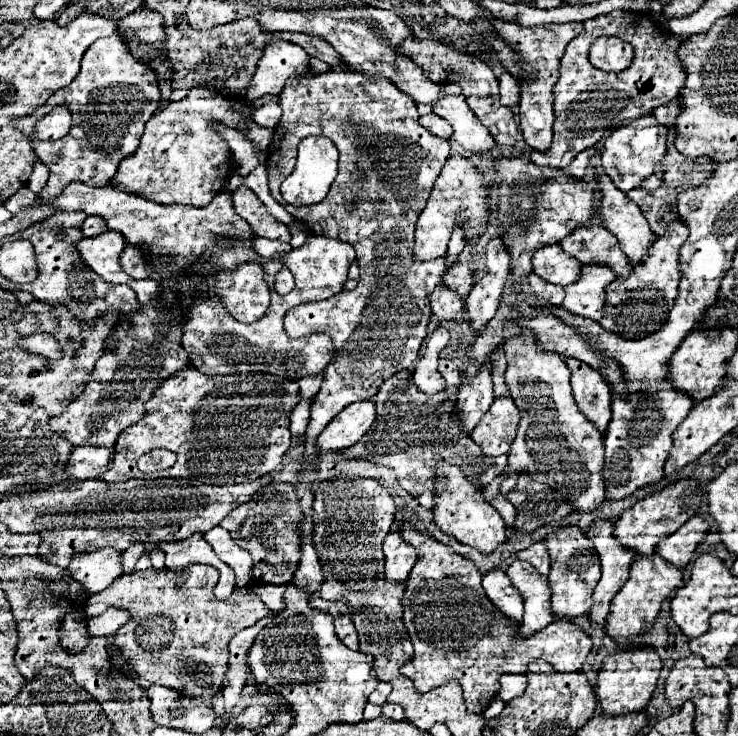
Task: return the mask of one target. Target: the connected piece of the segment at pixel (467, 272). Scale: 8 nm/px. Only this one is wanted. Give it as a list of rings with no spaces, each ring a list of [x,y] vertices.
[[[456,261],[456,263],[448,265],[448,269],[446,269],[444,277],[442,277],[442,283],[450,291],[458,293],[460,299],[466,299],[472,285],[474,285],[474,271],[468,267],[466,261]]]

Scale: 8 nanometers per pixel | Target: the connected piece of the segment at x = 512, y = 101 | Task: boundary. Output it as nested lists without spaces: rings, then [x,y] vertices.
[[[504,71],[500,75],[498,83],[500,83],[500,103],[506,105],[506,107],[518,105],[518,101],[520,101],[520,95],[518,95],[518,91],[520,91],[518,79],[514,75],[510,75],[508,71]]]

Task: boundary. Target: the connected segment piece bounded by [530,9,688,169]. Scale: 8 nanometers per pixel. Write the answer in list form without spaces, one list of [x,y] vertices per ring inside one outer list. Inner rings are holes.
[[[612,11],[608,15],[598,15],[584,23],[584,31],[576,35],[560,61],[560,77],[554,85],[554,139],[548,151],[532,149],[530,161],[536,165],[550,165],[550,167],[566,167],[570,161],[582,151],[596,145],[602,139],[606,129],[616,129],[634,121],[642,115],[650,115],[656,107],[666,105],[670,101],[680,99],[680,91],[684,89],[686,69],[678,59],[678,49],[684,43],[684,37],[678,37],[666,31],[662,25],[654,23],[648,13],[634,13],[634,11]],[[600,35],[610,35],[624,39],[634,49],[634,59],[628,69],[614,73],[596,69],[590,59],[588,51],[592,43]]]

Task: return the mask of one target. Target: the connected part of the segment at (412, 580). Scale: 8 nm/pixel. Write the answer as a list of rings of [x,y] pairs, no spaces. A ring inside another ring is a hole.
[[[404,525],[404,539],[416,547],[418,559],[416,565],[412,567],[408,581],[406,581],[406,593],[404,593],[404,625],[408,629],[408,635],[414,643],[414,659],[412,663],[406,663],[402,667],[402,675],[410,677],[420,693],[430,691],[436,685],[442,685],[450,679],[458,679],[462,689],[464,689],[464,699],[466,699],[466,709],[470,713],[482,713],[488,703],[498,695],[500,689],[500,675],[502,673],[526,673],[526,667],[534,659],[544,659],[548,661],[556,671],[580,671],[588,651],[592,649],[590,637],[570,623],[568,619],[558,619],[552,621],[548,627],[536,631],[530,637],[524,637],[520,631],[520,625],[514,625],[504,613],[498,611],[486,597],[482,589],[482,579],[478,567],[468,559],[452,551],[452,547],[444,545],[433,537],[412,537],[408,525]]]

